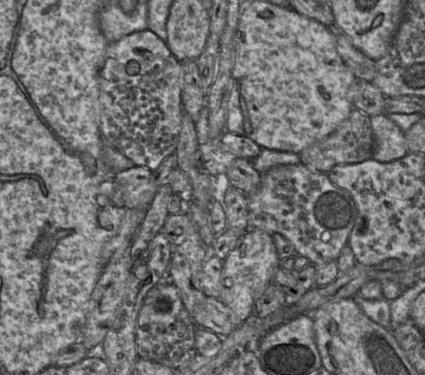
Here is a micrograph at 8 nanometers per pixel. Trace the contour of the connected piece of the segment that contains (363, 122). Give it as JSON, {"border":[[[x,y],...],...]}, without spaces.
{"border":[[[353,108],[349,116],[333,132],[299,153],[301,163],[311,171],[327,174],[336,165],[360,163],[372,158],[374,135],[370,118]]]}

